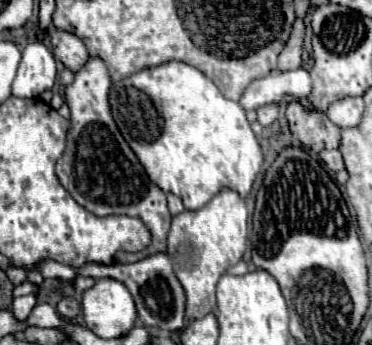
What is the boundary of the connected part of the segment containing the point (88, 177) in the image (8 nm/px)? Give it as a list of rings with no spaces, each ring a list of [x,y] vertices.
[[[89,58],[81,70],[75,72],[75,80],[65,88],[65,102],[71,108],[71,128],[67,132],[67,148],[57,160],[57,176],[63,188],[89,212],[97,216],[135,216],[141,218],[153,234],[149,248],[115,256],[117,264],[129,264],[143,260],[151,254],[165,250],[167,232],[171,226],[171,214],[163,190],[149,180],[133,150],[123,140],[121,132],[109,110],[107,92],[111,76],[99,58]]]

